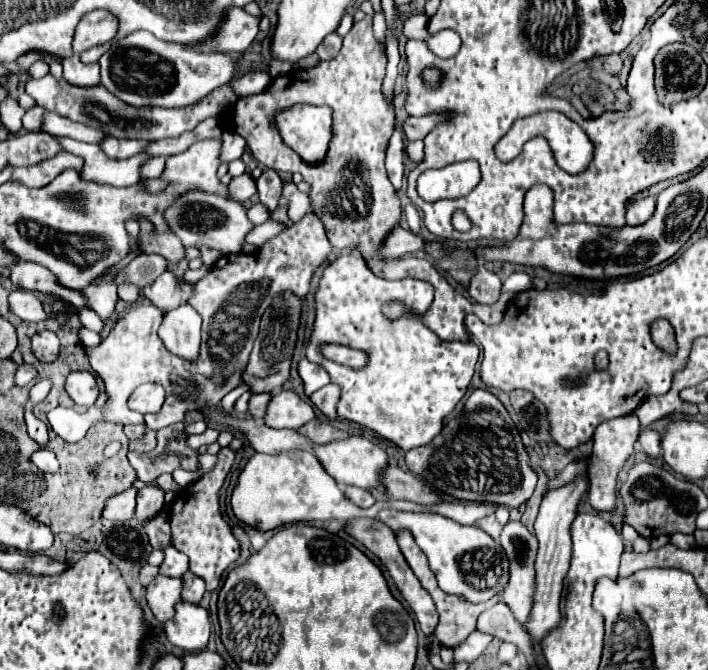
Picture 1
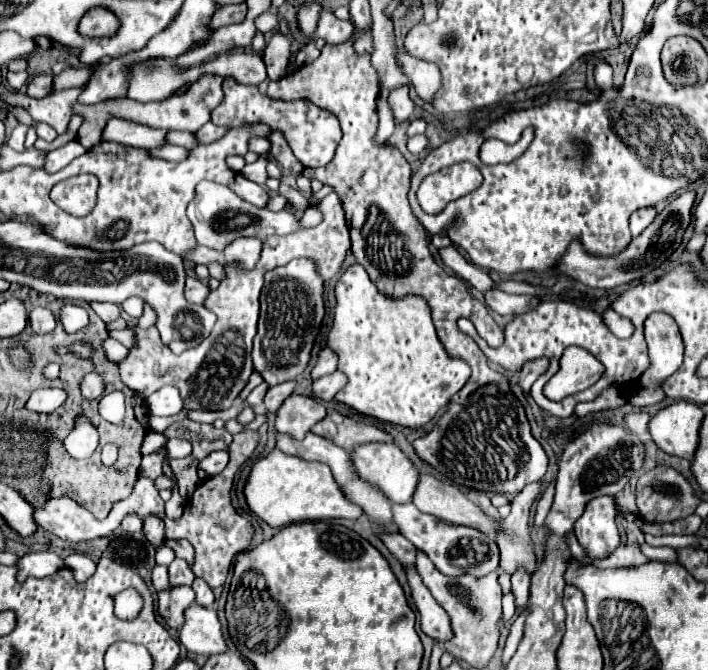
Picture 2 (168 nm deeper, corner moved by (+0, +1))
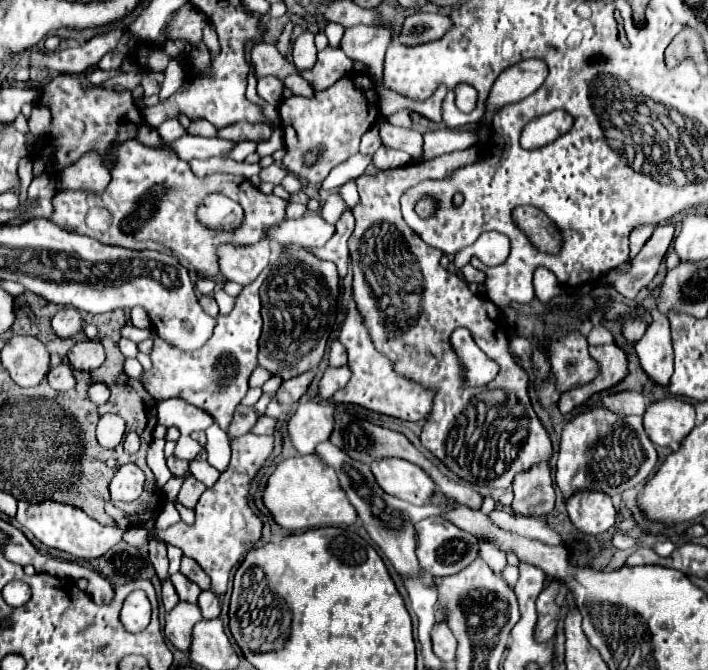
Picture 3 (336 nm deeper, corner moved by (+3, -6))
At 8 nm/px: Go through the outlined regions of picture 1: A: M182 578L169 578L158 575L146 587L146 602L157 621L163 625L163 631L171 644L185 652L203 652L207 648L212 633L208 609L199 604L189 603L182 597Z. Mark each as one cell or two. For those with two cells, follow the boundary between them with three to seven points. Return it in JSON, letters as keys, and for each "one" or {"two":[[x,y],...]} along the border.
{"A":{"two":[[184,600],[174,608],[174,615],[162,624]]}}

